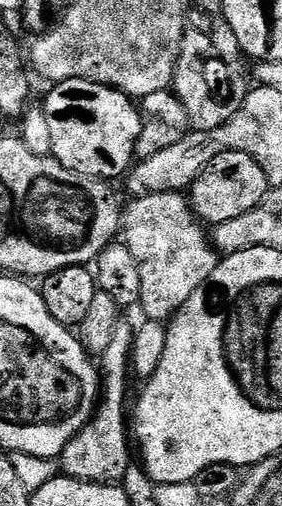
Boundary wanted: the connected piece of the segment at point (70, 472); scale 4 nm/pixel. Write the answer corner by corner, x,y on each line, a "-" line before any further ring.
126,316
119,317
116,333
112,335
112,341
108,344
108,352
100,356
100,393
98,404
94,408
94,416
89,424
62,449
60,470
65,477
78,478
81,482
103,484
118,484
123,481
125,473
132,465
132,459
130,459
132,434
128,429
126,393
130,390
132,359
135,354
136,326
133,326

